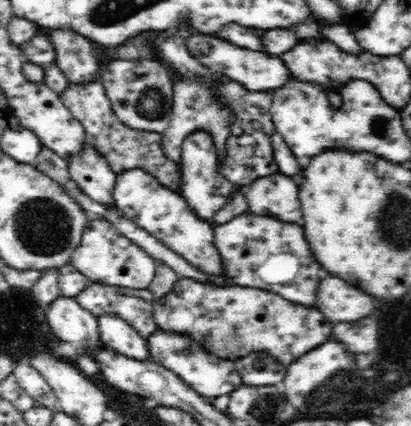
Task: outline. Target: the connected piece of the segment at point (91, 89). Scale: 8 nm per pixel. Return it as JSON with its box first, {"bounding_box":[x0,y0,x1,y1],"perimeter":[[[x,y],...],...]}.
{"bounding_box":[59,80,182,191],"perimeter":[[[99,80],[87,84],[73,84],[69,81],[64,91],[61,91],[59,95],[65,108],[68,108],[74,118],[84,126],[86,145],[95,147],[103,154],[113,172],[120,173],[129,169],[141,169],[152,174],[153,178],[157,178],[157,182],[163,186],[170,187],[174,191],[179,188],[182,179],[179,163],[175,163],[173,159],[169,159],[164,154],[161,133],[133,130],[132,127],[125,126],[112,110],[108,95],[105,94],[104,86]]]}

